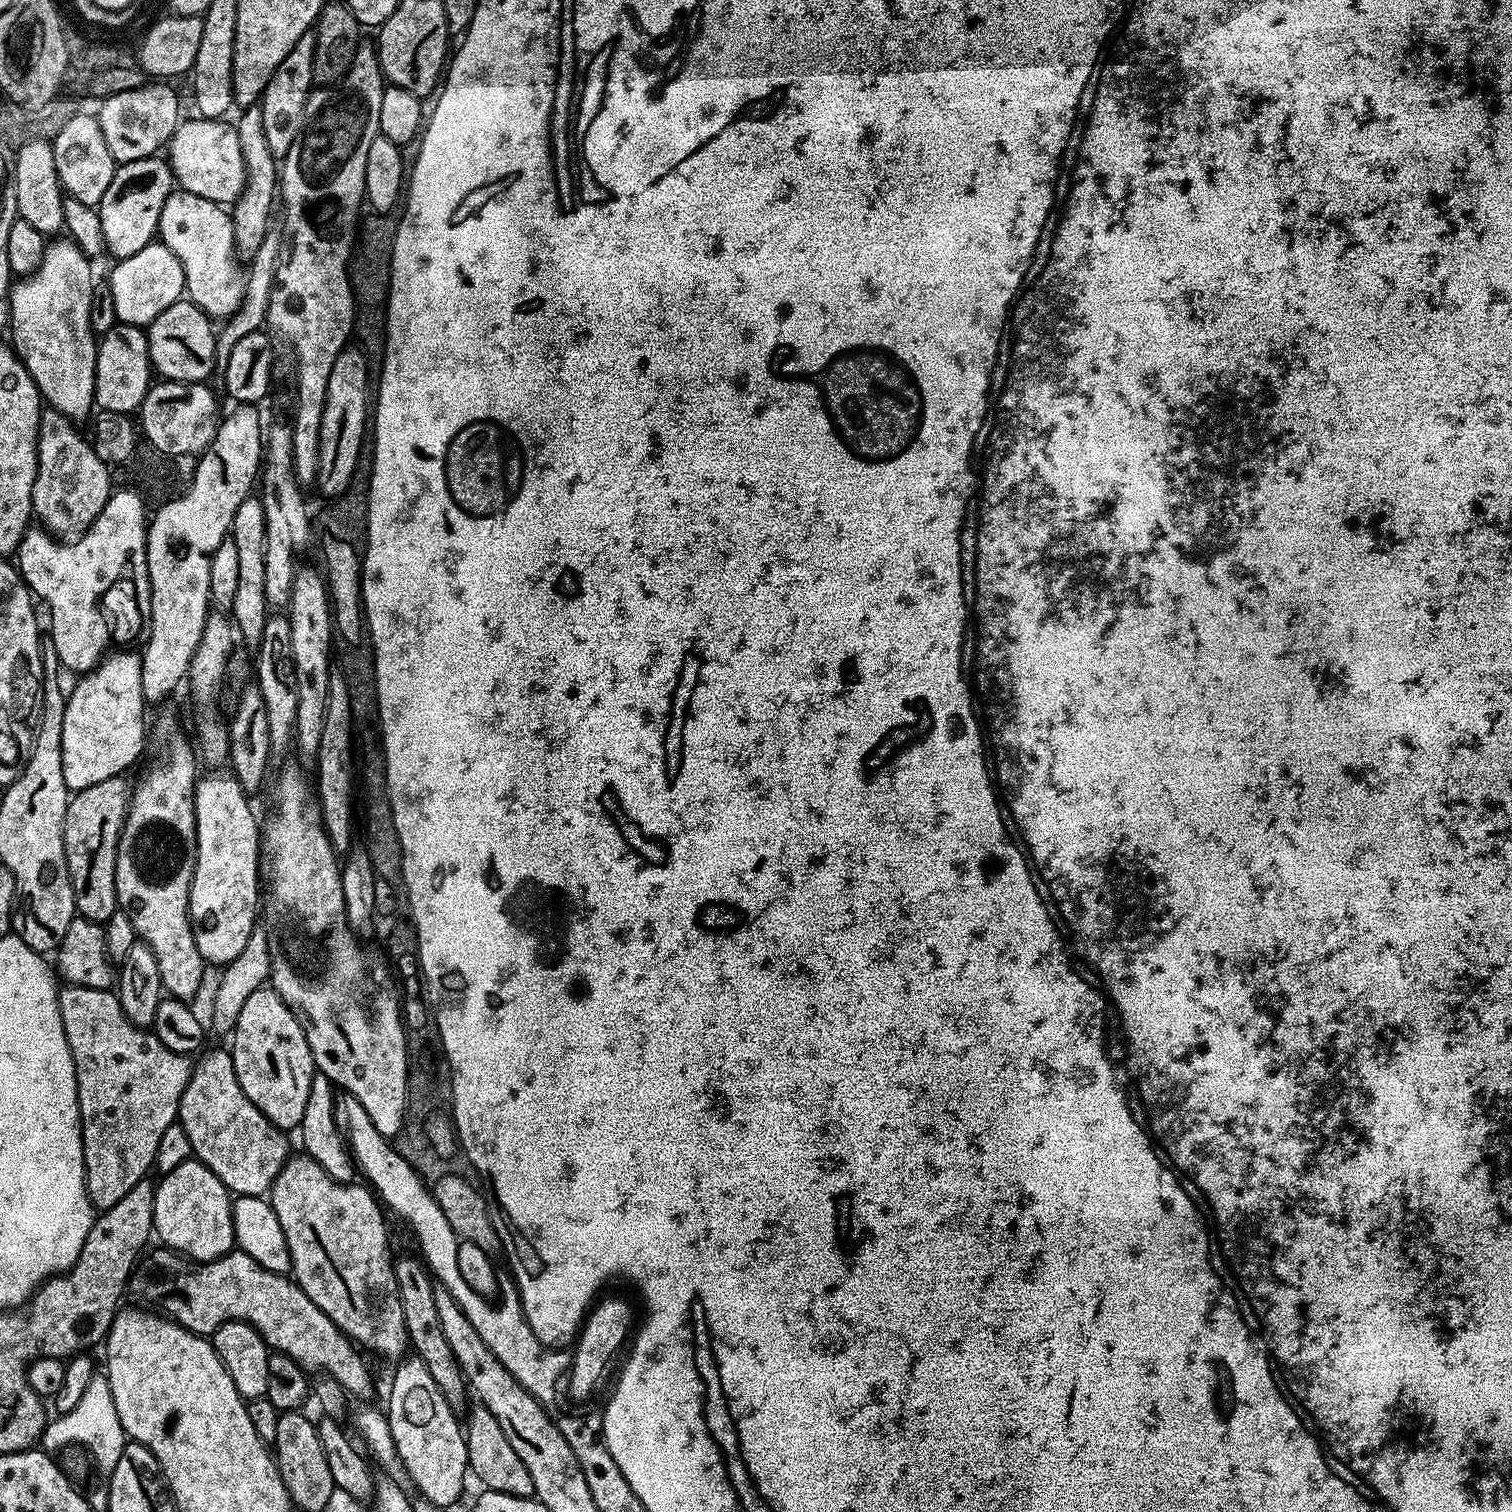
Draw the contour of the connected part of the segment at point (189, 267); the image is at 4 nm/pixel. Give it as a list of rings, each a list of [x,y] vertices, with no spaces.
[[[173,190],[162,206],[158,240],[182,262],[187,299],[210,318],[227,318],[240,309],[248,277],[245,265],[240,265],[241,257],[234,254],[236,239],[227,207],[198,198],[198,194]]]

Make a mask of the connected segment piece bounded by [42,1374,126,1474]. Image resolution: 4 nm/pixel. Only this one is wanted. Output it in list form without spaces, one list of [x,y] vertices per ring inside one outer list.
[[[104,1374],[93,1377],[74,1410],[70,1410],[65,1416],[57,1415],[45,1423],[42,1437],[43,1451],[49,1454],[56,1454],[59,1448],[68,1448],[71,1444],[81,1444],[104,1474],[111,1474],[114,1470],[118,1458],[122,1458],[125,1443],[124,1427],[114,1406],[114,1394],[108,1385],[108,1377]]]

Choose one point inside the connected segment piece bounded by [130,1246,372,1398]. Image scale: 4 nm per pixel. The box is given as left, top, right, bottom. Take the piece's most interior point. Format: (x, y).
(233, 1287)

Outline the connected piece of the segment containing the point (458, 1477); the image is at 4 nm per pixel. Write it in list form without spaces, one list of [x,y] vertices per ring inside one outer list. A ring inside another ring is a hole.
[[[408,1354],[395,1365],[392,1389],[388,1392],[386,1415],[390,1434],[394,1434],[394,1446],[407,1479],[420,1491],[423,1499],[437,1504],[441,1510],[448,1507],[464,1492],[464,1475],[469,1475],[468,1447],[464,1441],[465,1429],[458,1421],[457,1413],[446,1402],[442,1390],[430,1378],[426,1362]]]

